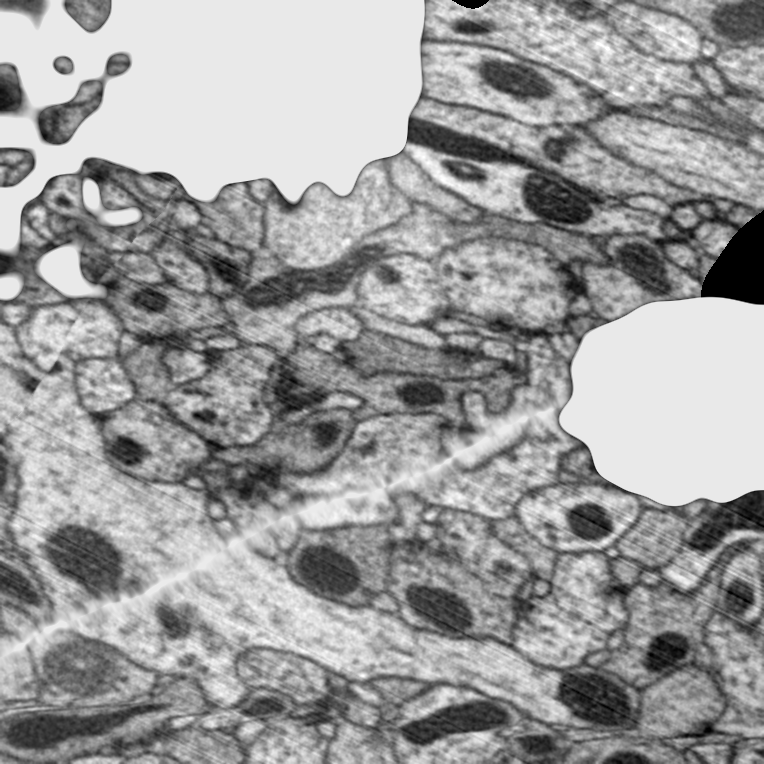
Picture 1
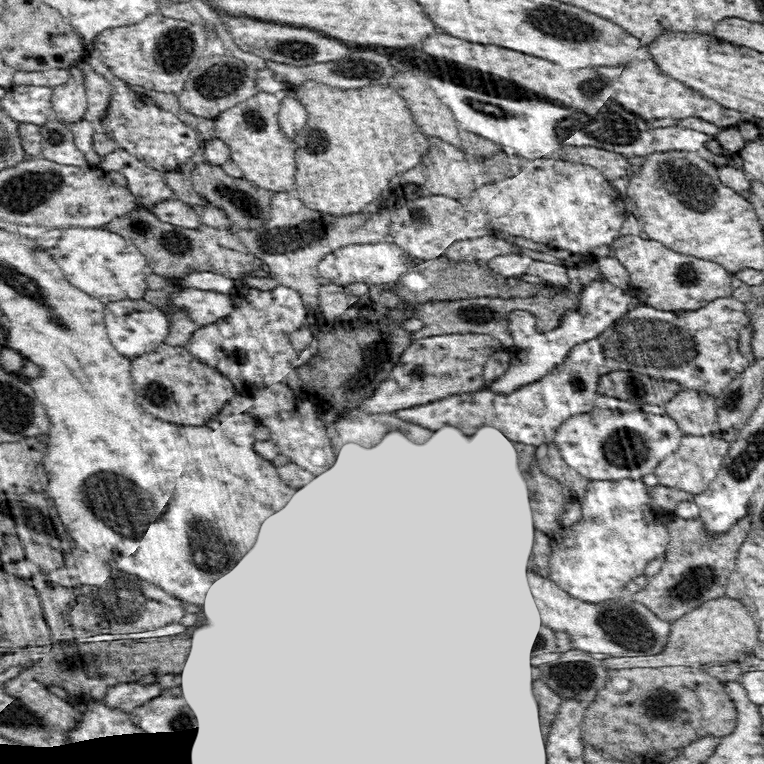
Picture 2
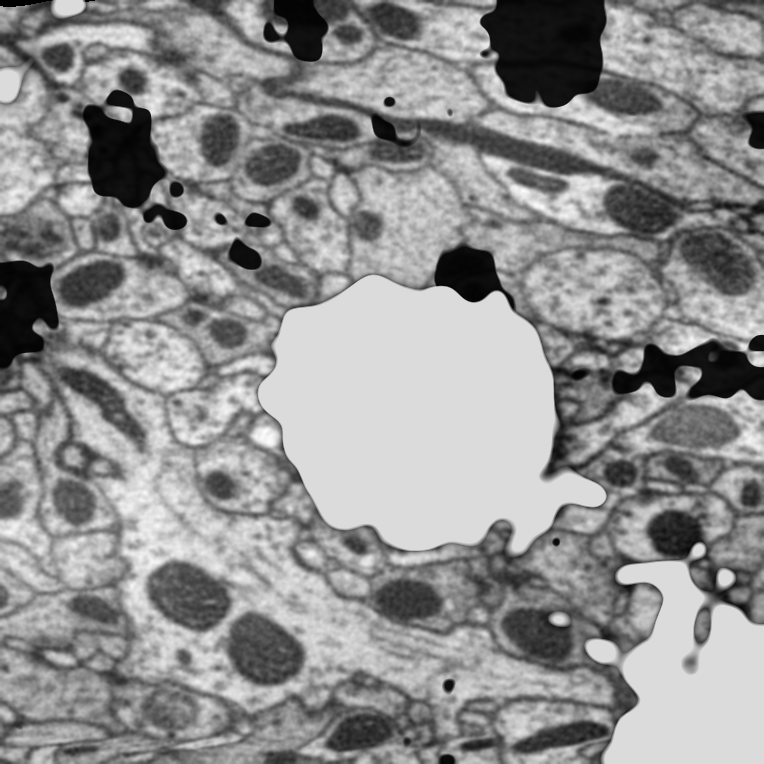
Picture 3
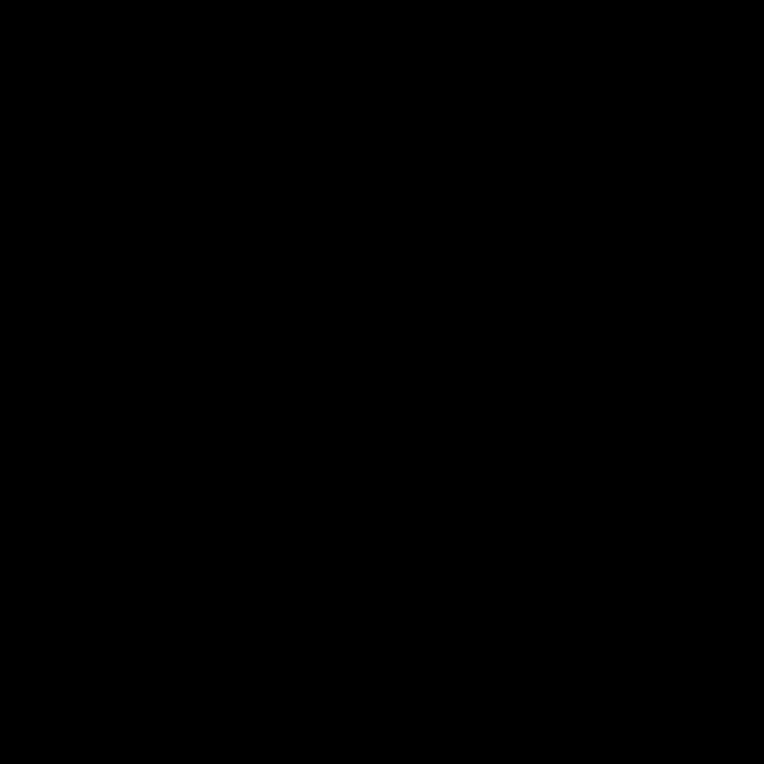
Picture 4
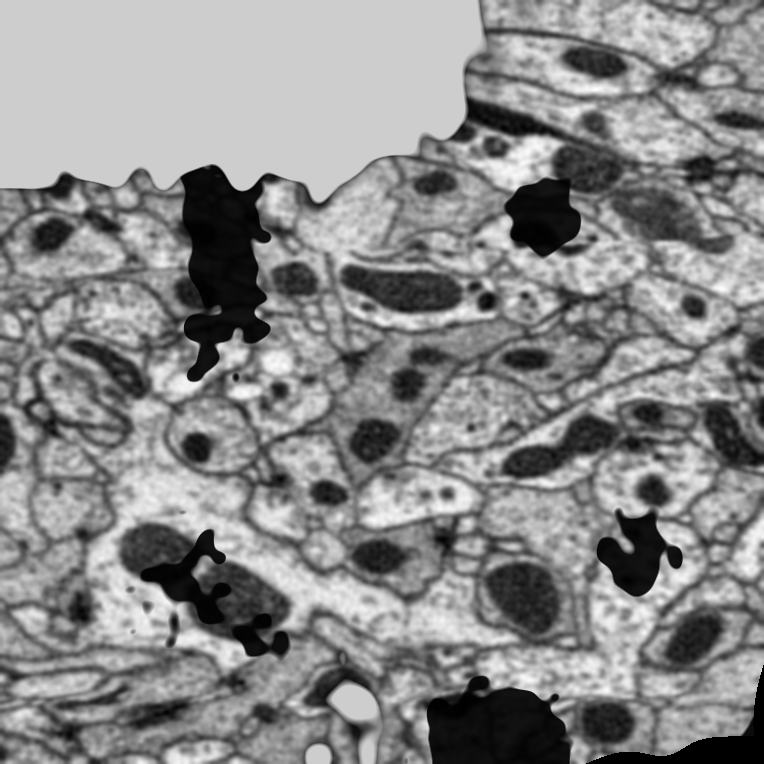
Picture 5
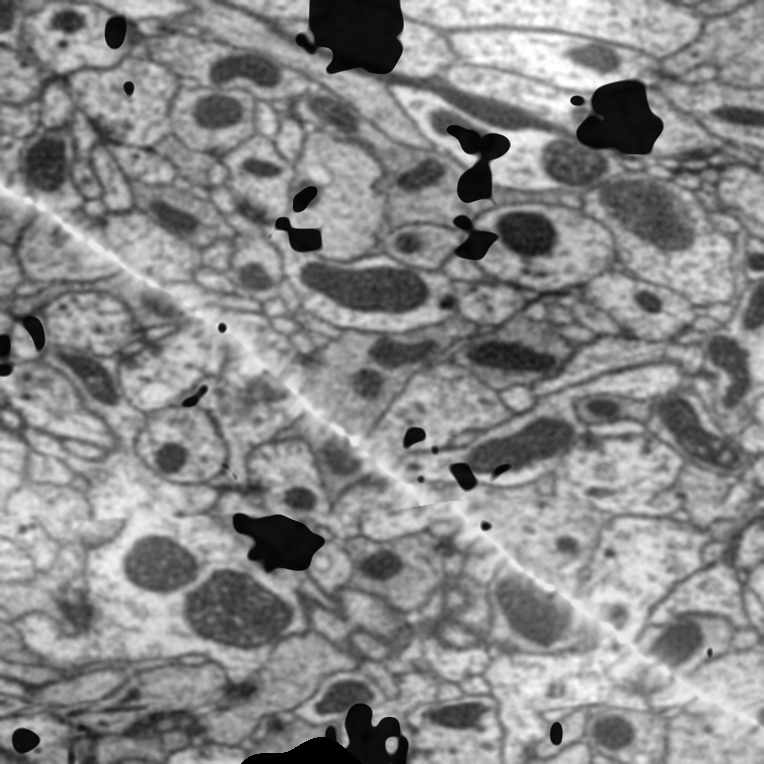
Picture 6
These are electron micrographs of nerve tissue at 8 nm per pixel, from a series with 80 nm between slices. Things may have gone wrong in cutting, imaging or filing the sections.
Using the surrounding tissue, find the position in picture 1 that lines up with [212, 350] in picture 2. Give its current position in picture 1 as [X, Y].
[180, 409]

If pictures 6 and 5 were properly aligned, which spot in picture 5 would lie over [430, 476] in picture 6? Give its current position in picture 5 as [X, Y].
[469, 479]

